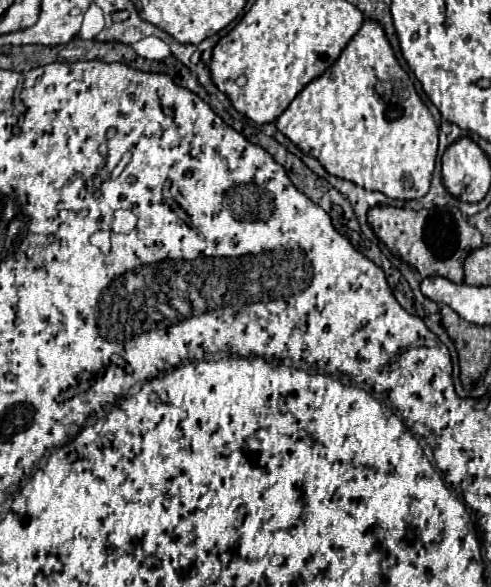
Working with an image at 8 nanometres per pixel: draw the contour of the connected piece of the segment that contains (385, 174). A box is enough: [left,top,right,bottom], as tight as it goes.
[276,20,438,200]

